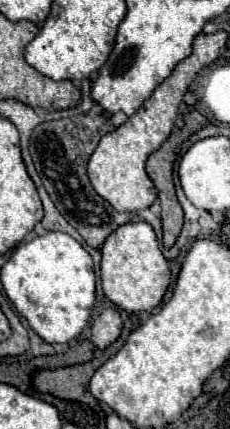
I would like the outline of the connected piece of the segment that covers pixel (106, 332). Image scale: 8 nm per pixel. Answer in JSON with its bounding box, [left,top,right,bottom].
[92,308,122,350]

